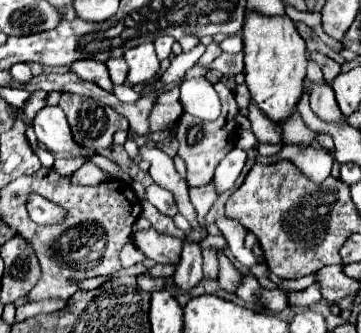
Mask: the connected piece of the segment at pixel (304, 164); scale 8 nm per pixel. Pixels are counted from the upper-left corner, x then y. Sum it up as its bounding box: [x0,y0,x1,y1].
[256,146,332,182]

